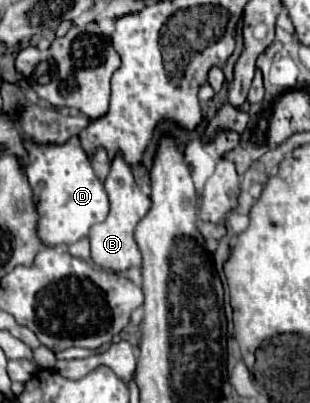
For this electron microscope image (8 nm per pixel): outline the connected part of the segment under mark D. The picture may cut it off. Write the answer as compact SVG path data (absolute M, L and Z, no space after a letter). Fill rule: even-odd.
M75 136L61 146L37 146L25 140L25 148L29 150L29 166L25 168L25 174L29 176L33 198L37 202L39 234L43 244L73 244L85 238L93 224L105 220L109 212L109 200L103 184L97 180L91 168L85 150L79 144L79 138Z

